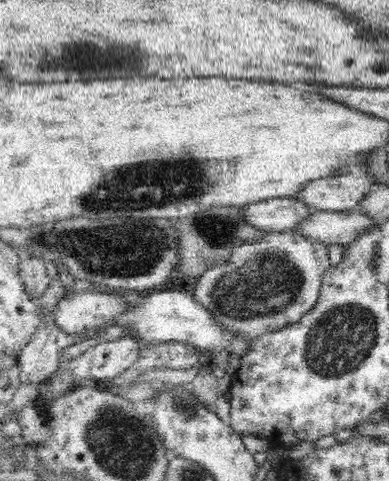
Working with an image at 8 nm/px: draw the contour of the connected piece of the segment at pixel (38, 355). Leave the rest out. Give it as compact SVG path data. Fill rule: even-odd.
M52 280L47 288L47 292L38 301L40 321L34 333L30 336L28 343L22 349L19 357L20 385L30 385L31 383L45 383L52 378L59 370L59 363L62 351L69 345L80 343L85 340L84 334L68 333L56 322L58 313L58 303L65 297L66 290L60 284L60 280Z

